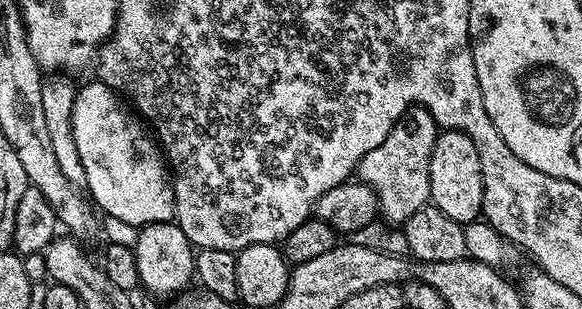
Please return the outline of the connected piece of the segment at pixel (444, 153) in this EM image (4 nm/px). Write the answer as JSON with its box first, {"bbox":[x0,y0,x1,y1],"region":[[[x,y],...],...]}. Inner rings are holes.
{"bbox":[430,129,482,223],"region":[[[445,129],[437,132],[434,151],[430,155],[430,201],[442,215],[467,223],[482,213],[482,163],[478,163],[478,147],[463,131]]]}

